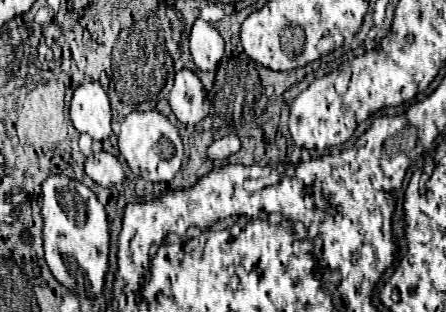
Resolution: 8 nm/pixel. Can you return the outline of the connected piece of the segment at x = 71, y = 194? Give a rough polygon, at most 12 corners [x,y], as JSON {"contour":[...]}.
{"contour":[[41,184],[49,270],[77,296],[101,296],[109,222],[85,184]]}

